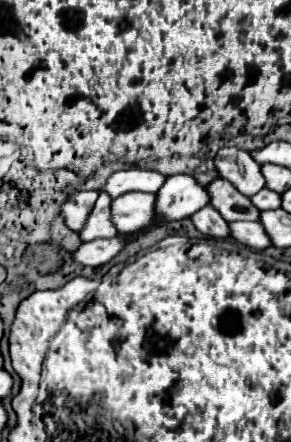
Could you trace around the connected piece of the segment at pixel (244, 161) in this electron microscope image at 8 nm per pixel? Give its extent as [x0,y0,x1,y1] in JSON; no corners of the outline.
[214,147,264,197]

